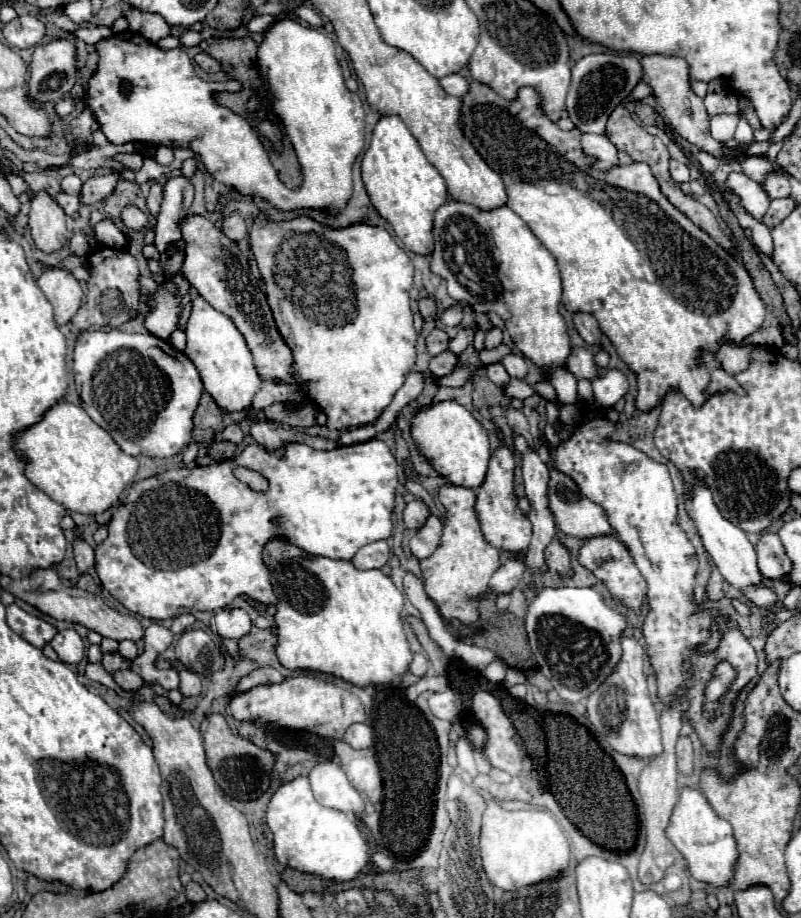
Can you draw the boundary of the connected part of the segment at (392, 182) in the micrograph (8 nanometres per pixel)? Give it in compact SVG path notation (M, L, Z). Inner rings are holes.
M398 116L378 120L372 142L362 158L362 180L374 208L394 228L406 248L430 256L434 252L434 214L448 200L446 182Z

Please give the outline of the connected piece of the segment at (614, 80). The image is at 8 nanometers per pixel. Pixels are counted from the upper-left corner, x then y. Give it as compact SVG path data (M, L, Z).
M592 54L580 58L572 68L572 84L568 90L566 110L580 132L604 134L606 120L614 106L626 102L634 86L642 80L642 64L636 54Z

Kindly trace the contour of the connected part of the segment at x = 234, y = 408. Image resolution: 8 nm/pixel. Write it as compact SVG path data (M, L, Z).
M194 298L192 304L194 308L186 324L188 344L184 354L198 368L204 388L212 396L212 400L218 404L218 408L222 412L240 412L250 406L252 396L260 390L260 384L262 384L254 368L252 354L246 348L244 336L236 330L234 322L228 316L214 310L204 298Z

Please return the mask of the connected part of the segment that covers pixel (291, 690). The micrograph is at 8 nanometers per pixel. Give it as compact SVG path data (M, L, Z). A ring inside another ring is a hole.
M292 676L286 678L282 684L256 686L244 694L234 696L226 706L226 712L240 722L260 722L266 732L282 728L304 730L310 734L318 734L326 740L340 740L348 726L366 720L364 706L352 692L334 684L326 684L324 680L318 680L314 676Z

